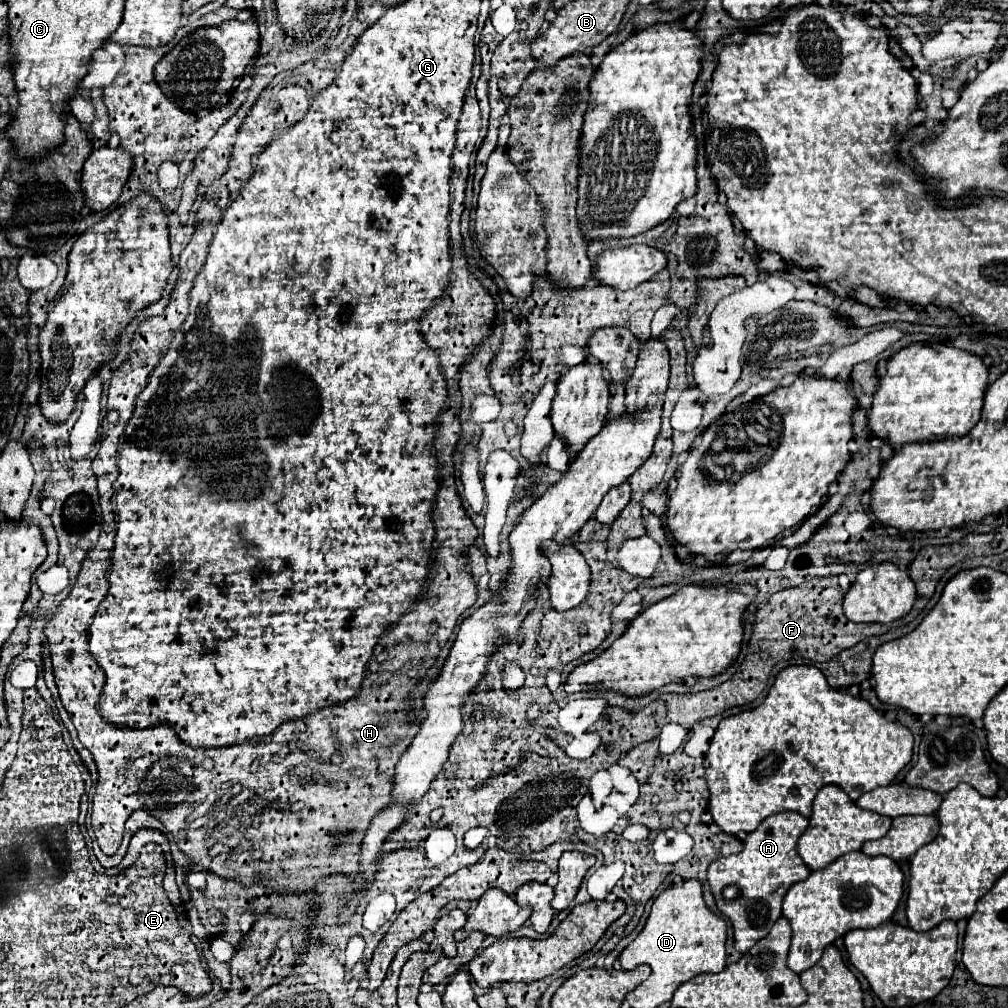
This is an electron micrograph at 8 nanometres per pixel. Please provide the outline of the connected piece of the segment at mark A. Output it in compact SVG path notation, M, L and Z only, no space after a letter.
M781 811L769 815L759 827L745 837L741 853L715 859L707 869L707 881L715 897L717 909L731 921L735 931L735 949L745 953L759 939L763 939L771 925L781 917L781 901L787 889L809 877L809 867L797 855L795 845L799 835L807 829L809 819L797 811Z

